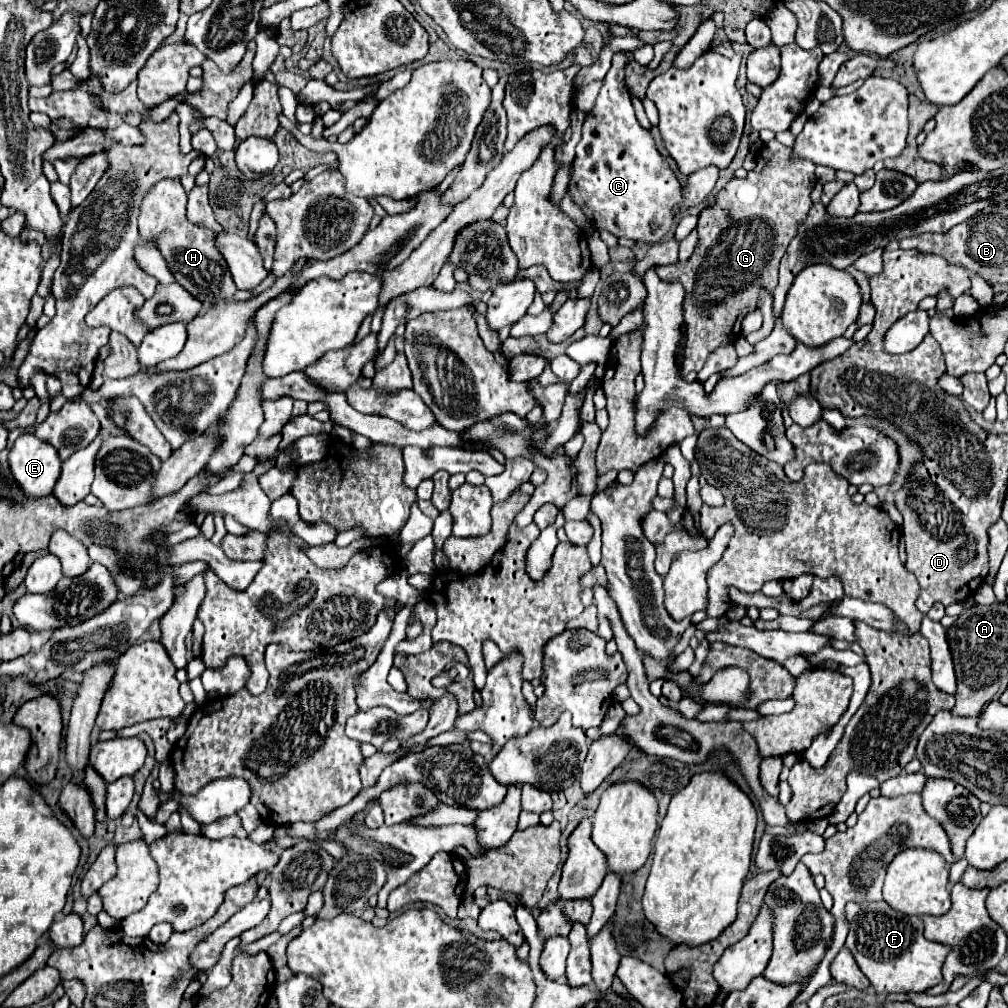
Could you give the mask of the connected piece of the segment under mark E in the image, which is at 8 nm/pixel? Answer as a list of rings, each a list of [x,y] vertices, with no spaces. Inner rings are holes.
[[[24,434],[14,442],[8,464],[14,482],[28,498],[50,496],[62,470],[58,452],[34,434]]]

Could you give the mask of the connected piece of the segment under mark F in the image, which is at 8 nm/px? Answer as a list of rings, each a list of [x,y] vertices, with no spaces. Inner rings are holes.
[[[866,902],[850,922],[846,948],[858,962],[864,976],[878,996],[898,992],[926,992],[942,980],[942,964],[950,946],[924,938],[924,926],[918,916],[904,916],[886,902]]]

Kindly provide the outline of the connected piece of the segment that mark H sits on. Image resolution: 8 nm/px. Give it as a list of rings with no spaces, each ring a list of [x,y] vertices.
[[[166,178],[162,182],[156,182],[150,188],[150,194],[142,198],[138,232],[144,240],[156,242],[176,282],[182,284],[194,298],[198,298],[206,306],[212,306],[218,300],[230,300],[236,292],[236,286],[222,254],[214,246],[214,232],[204,230],[204,226],[192,224],[186,218],[186,205],[187,194],[178,178]]]

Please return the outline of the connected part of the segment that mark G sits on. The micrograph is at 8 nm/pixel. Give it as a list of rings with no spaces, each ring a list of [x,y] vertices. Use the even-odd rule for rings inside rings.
[[[778,140],[766,142],[760,152],[756,154],[756,168],[748,172],[744,180],[732,178],[726,188],[716,196],[716,202],[700,212],[698,220],[698,246],[694,254],[686,262],[670,264],[670,266],[656,266],[656,272],[662,280],[678,280],[684,284],[686,298],[684,298],[684,324],[686,335],[683,345],[684,362],[679,369],[680,377],[688,372],[699,372],[712,350],[720,344],[728,344],[736,340],[736,334],[730,336],[738,318],[744,318],[758,306],[760,288],[766,286],[770,292],[778,284],[778,264],[784,256],[788,244],[798,234],[798,226],[806,220],[808,210],[812,208],[810,192],[816,184],[814,174],[816,164],[806,162],[802,158],[794,158],[791,147],[782,146]]]

